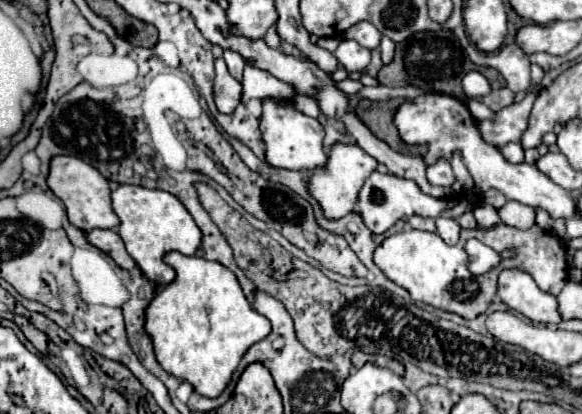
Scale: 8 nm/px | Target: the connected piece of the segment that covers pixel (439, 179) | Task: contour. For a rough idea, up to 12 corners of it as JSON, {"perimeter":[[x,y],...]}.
{"perimeter":[[437,160],[427,166],[433,186],[449,188],[455,182],[451,164]]}

